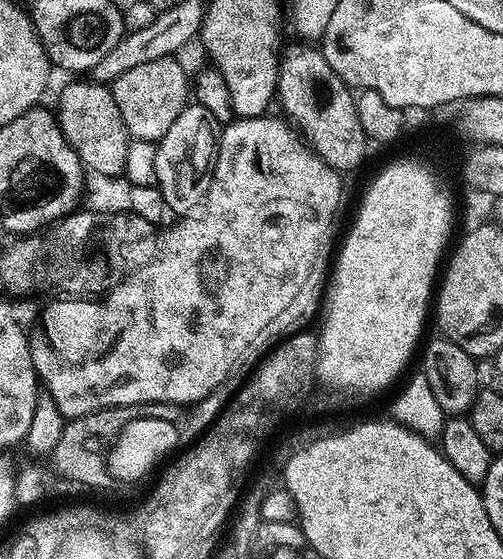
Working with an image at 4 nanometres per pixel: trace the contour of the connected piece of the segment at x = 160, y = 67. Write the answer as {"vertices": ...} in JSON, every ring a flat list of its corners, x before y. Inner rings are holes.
{"vertices":[[173,56,148,60,135,68,123,72,111,84,115,108,119,108,119,116,123,116,123,124,127,128,130,139,156,144,161,137,175,124,175,116,183,112,183,108,191,98,191,82]]}

